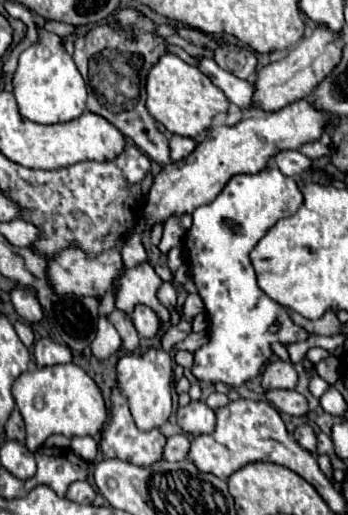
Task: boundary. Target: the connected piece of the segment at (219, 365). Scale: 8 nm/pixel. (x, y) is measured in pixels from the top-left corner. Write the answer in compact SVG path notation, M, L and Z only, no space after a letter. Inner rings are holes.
M265 167L255 175L233 175L209 205L193 211L193 225L185 235L185 251L209 325L209 341L193 353L191 371L199 381L221 381L227 387L239 387L257 377L271 361L271 345L275 341L289 345L309 339L309 333L291 321L289 311L257 285L249 257L259 239L279 219L293 215L301 205L303 195L297 183L277 167ZM275 321L279 323L279 331L271 335L269 325Z

